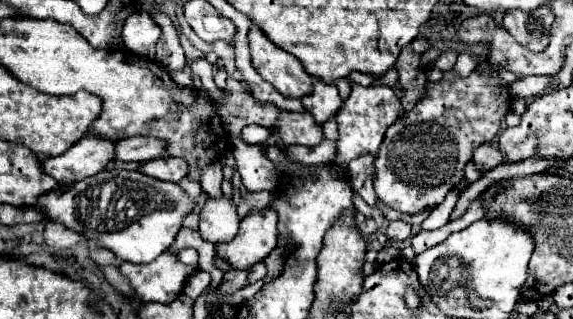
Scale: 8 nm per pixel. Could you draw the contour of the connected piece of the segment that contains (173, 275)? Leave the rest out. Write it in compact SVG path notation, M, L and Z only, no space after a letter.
M165 251L155 261L135 265L125 261L121 273L129 277L131 285L137 291L137 301L143 303L171 303L175 301L189 277L197 271L193 265L185 265L177 259L175 253Z

